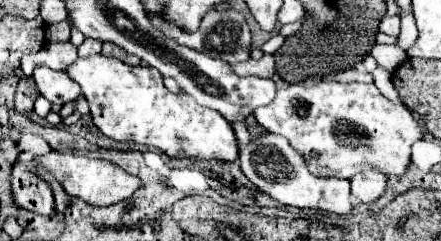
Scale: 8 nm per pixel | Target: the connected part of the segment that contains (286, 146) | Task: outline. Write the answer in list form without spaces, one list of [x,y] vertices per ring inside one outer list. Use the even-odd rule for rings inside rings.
[[[266,133],[248,145],[240,145],[240,167],[242,167],[242,173],[262,193],[270,195],[274,201],[282,205],[300,207],[300,209],[320,209],[320,211],[330,211],[338,215],[346,215],[352,211],[350,181],[312,175],[308,171],[304,157],[296,149],[292,149],[292,145],[284,137]]]

